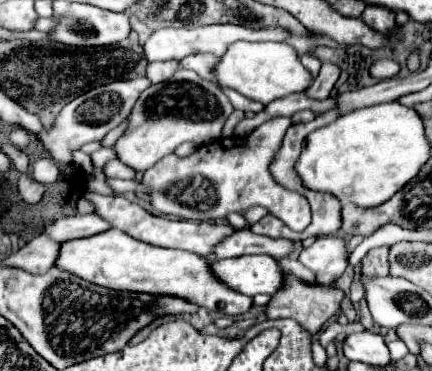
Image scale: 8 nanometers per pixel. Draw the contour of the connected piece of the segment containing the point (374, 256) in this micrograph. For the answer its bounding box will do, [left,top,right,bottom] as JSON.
[361,247,389,275]

